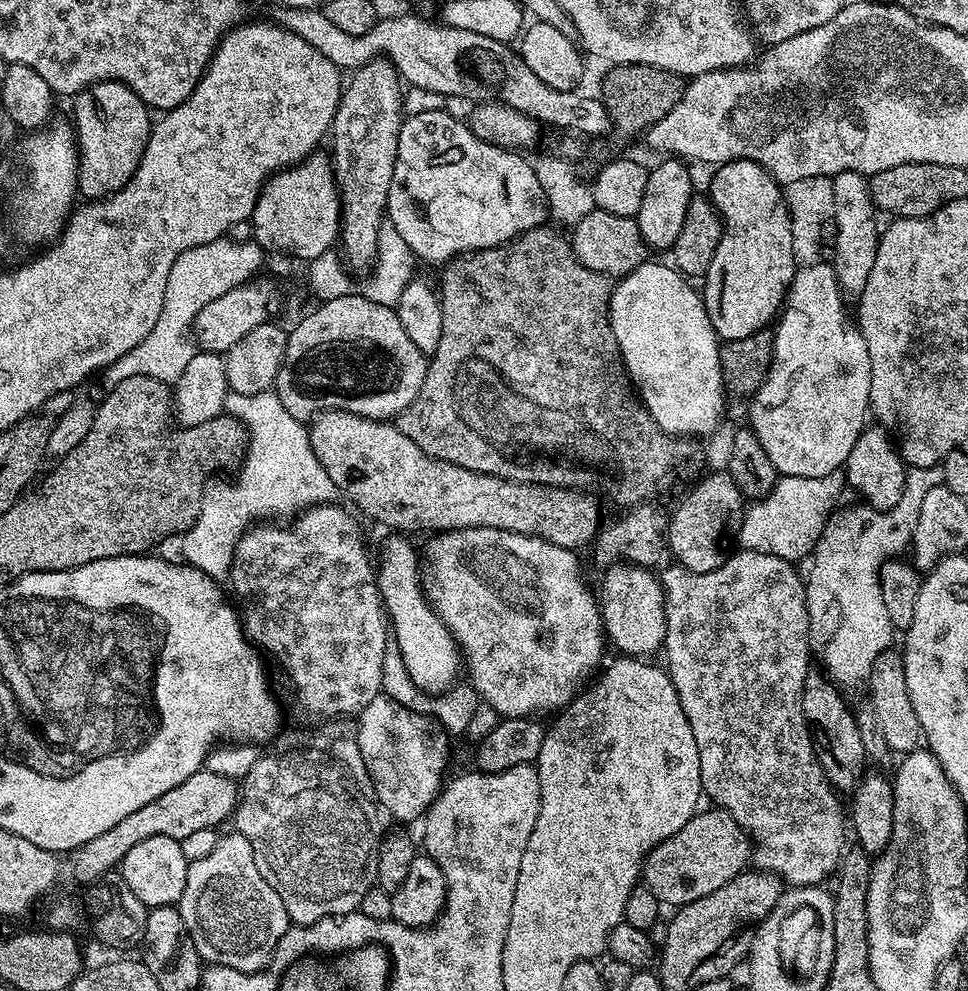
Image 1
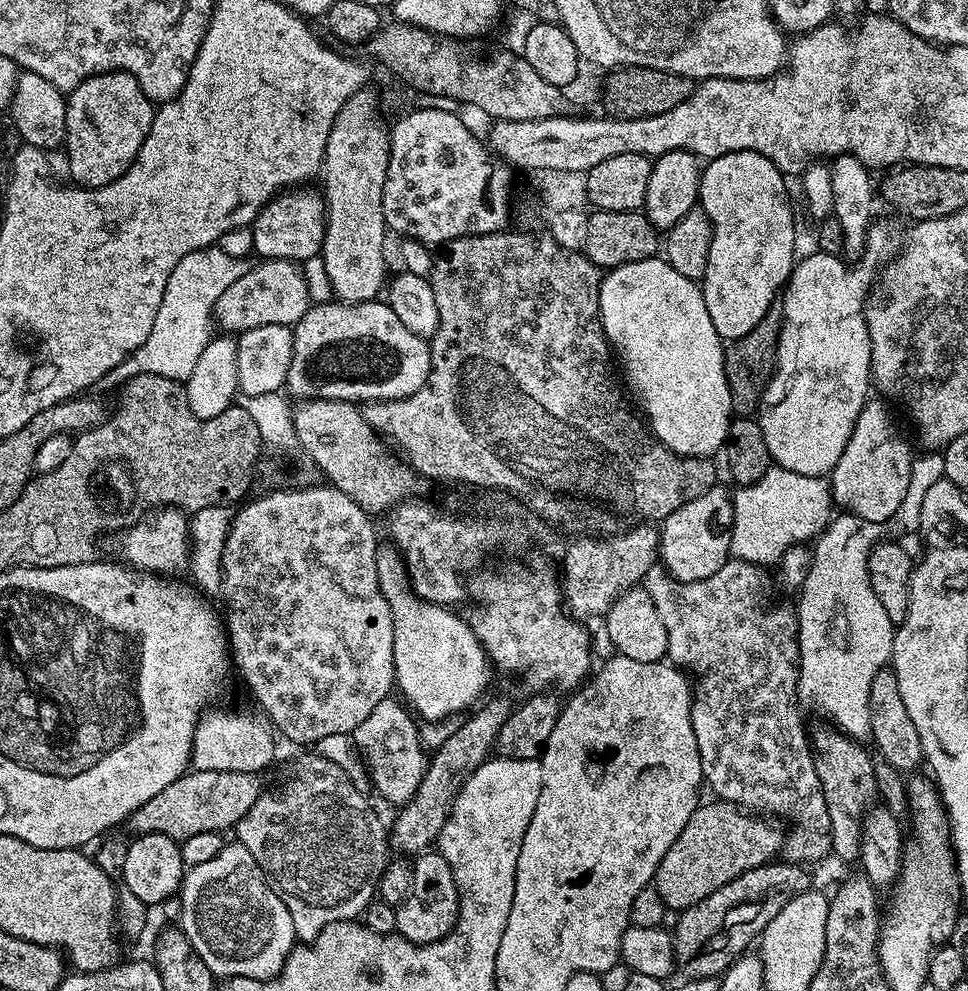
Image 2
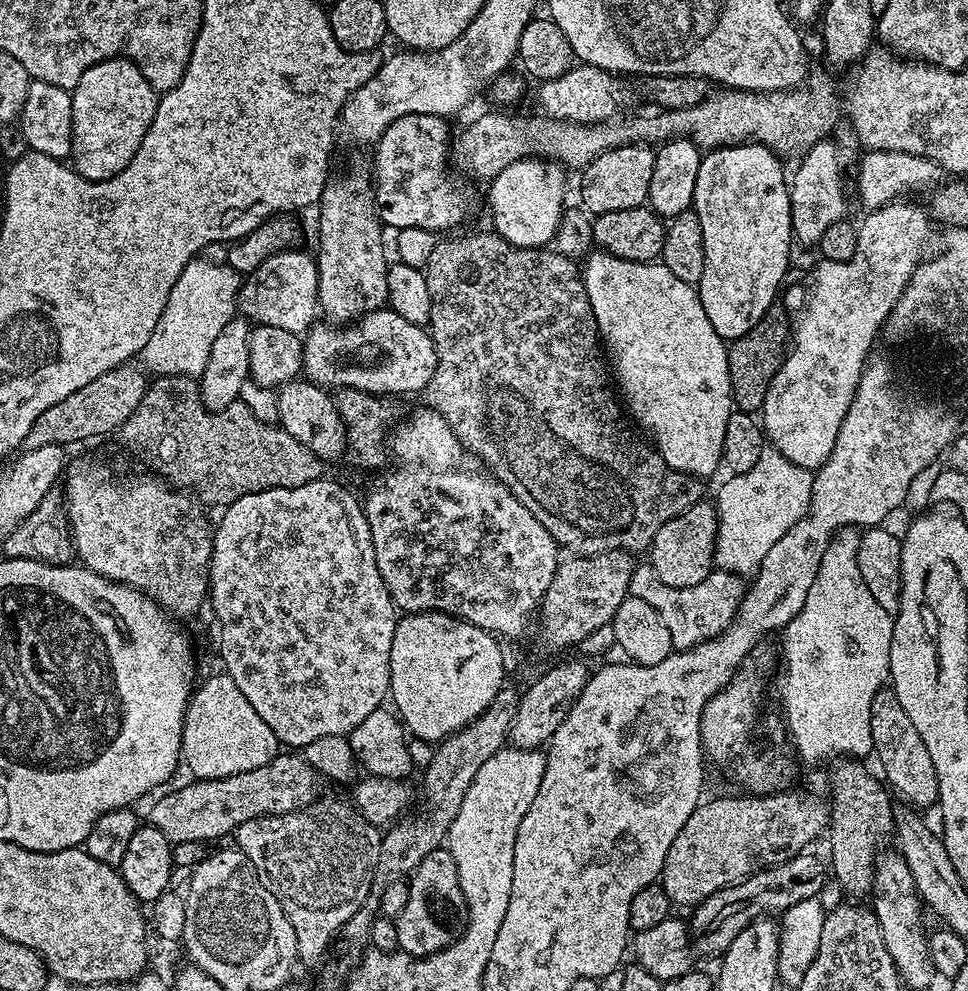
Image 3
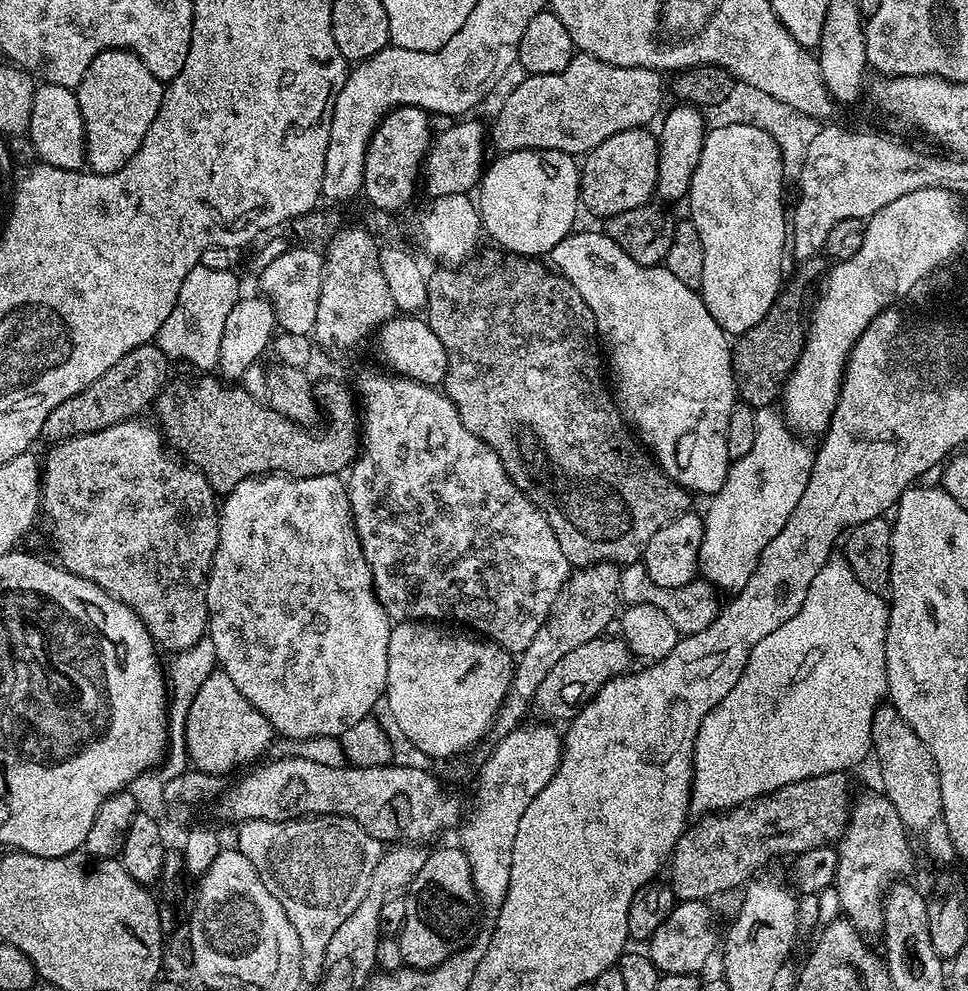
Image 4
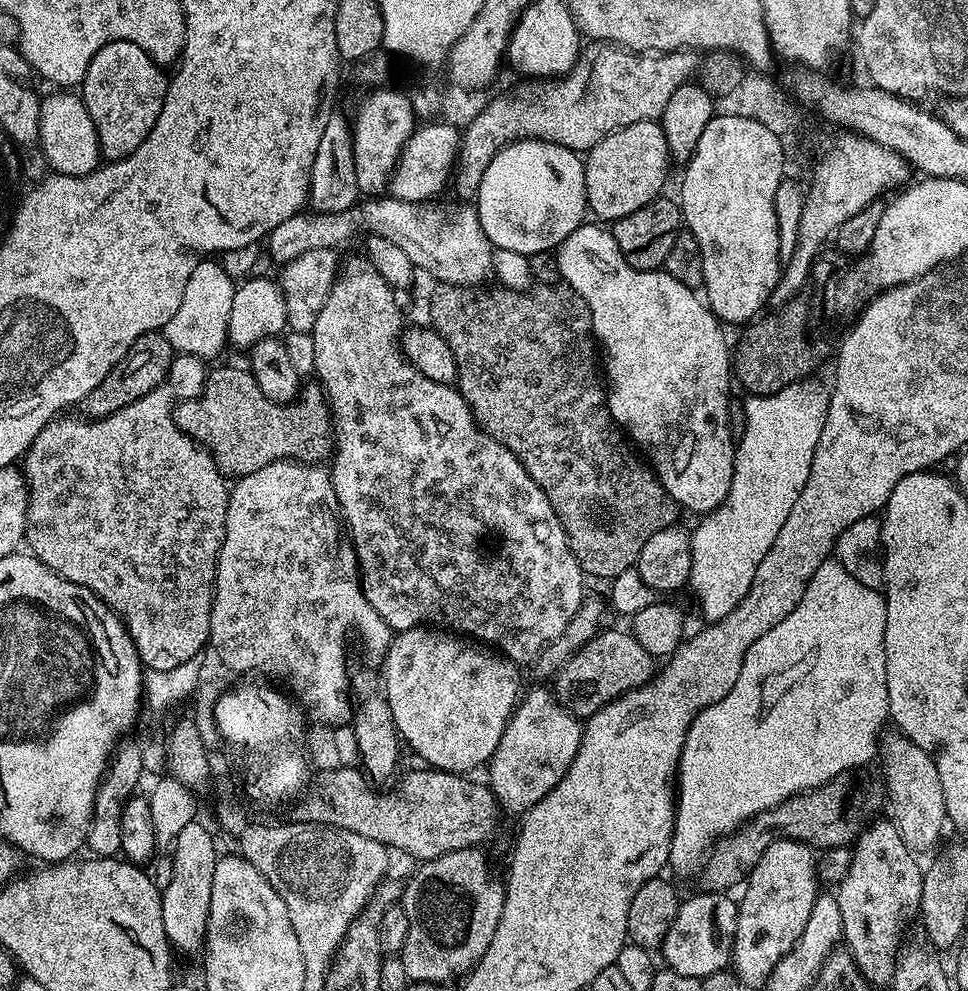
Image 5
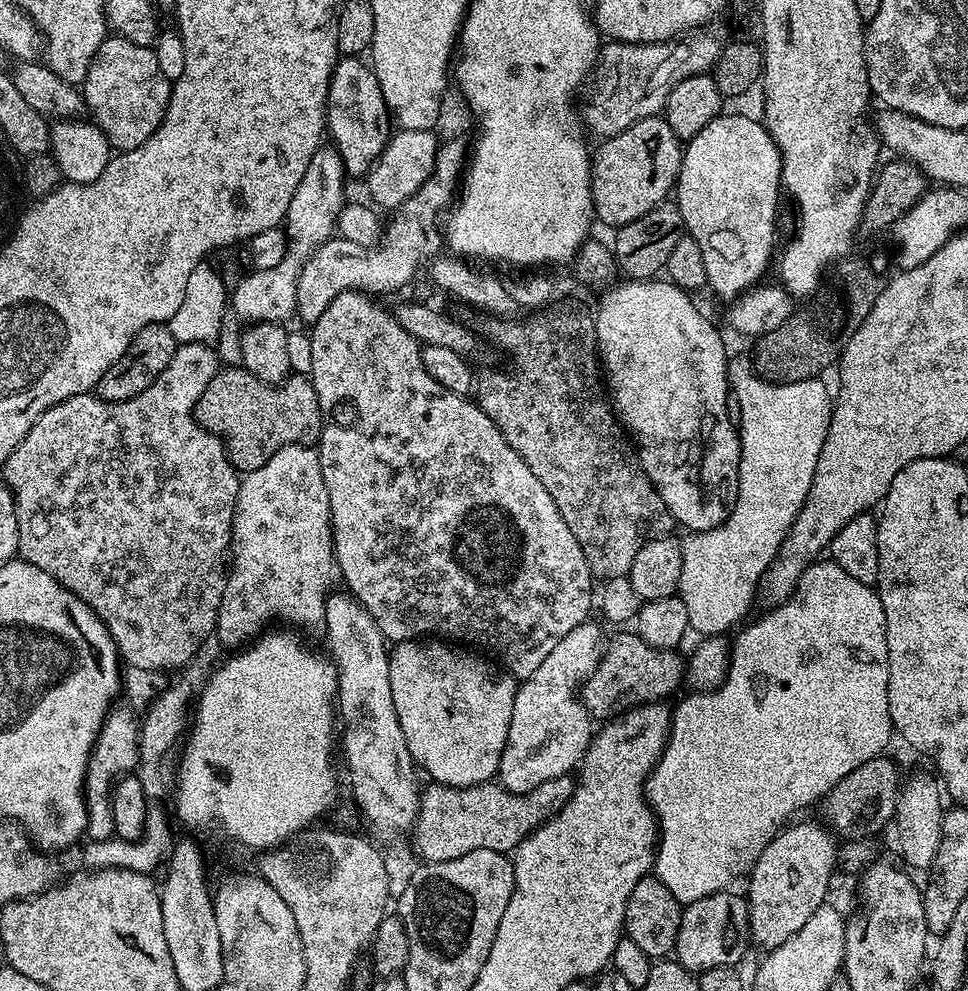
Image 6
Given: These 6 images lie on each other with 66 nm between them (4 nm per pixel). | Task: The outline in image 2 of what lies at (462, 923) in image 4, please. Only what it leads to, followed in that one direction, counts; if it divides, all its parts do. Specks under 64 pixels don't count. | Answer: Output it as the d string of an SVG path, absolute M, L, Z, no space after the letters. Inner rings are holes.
M429 850L415 857L412 869L414 886L410 886L410 894L396 908L396 932L415 944L438 942L452 933L460 909L458 886L450 862L446 862L438 850Z

